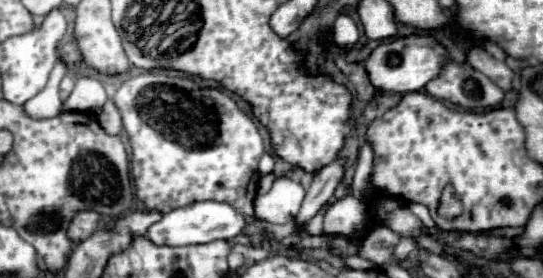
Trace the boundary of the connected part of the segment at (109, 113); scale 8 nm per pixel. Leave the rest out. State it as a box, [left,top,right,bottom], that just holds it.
[98,99,122,135]

